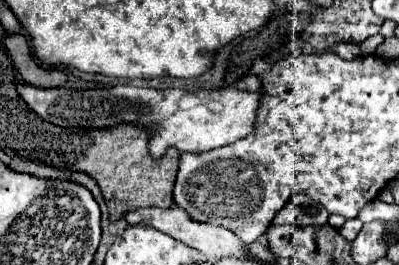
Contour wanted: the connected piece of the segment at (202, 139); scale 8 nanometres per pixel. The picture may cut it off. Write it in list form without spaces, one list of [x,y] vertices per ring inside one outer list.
[[[23,84],[19,94],[23,100],[47,122],[63,128],[111,128],[117,124],[137,124],[149,134],[149,154],[159,160],[165,156],[167,148],[177,148],[179,152],[207,152],[219,146],[227,146],[253,132],[255,114],[263,92],[249,94],[237,88],[223,90],[153,90],[153,88],[135,88],[135,86],[113,86],[101,90],[69,90],[69,88],[35,88]]]

